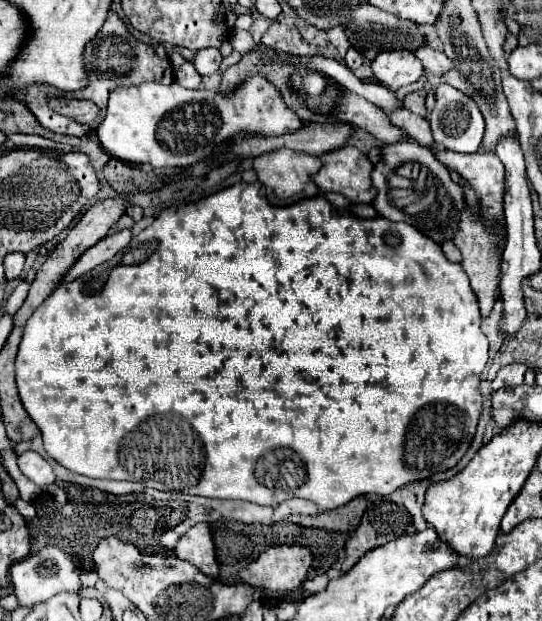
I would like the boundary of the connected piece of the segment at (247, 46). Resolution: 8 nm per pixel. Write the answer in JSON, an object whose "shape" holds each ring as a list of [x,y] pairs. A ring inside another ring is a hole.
{"shape":[[[233,29],[229,41],[233,49],[241,55],[249,54],[255,47],[252,35],[246,30]]]}

